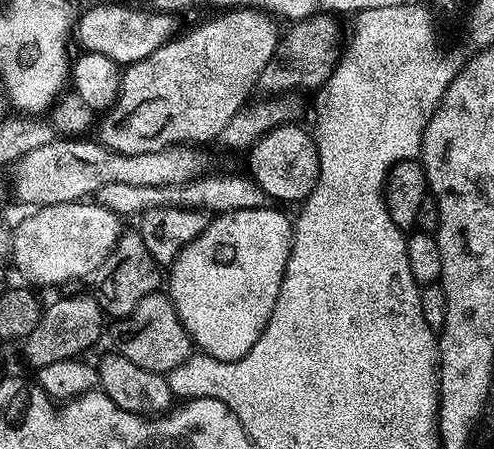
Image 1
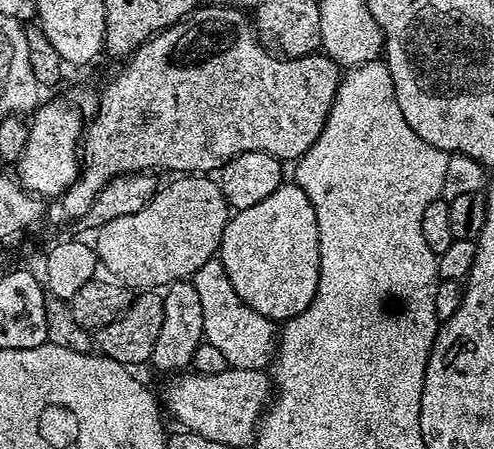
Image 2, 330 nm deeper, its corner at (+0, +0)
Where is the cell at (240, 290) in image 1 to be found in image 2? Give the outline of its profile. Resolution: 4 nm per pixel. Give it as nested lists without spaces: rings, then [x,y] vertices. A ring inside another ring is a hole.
[[[285,182],[280,185],[278,190],[274,190],[274,194],[270,194],[270,198],[262,198],[262,202],[258,202],[258,206],[250,206],[246,210],[236,212],[229,219],[226,230],[222,234],[218,259],[222,262],[222,266],[226,266],[226,274],[230,274],[230,283],[234,285],[234,290],[238,290],[238,298],[242,298],[242,302],[246,302],[246,306],[250,306],[258,314],[271,316],[276,322],[283,322],[302,314],[302,310],[306,310],[306,306],[310,306],[310,302],[318,290],[318,270],[320,269],[318,218],[314,218],[314,206],[310,206],[310,198],[306,198],[304,191],[295,182]]]

